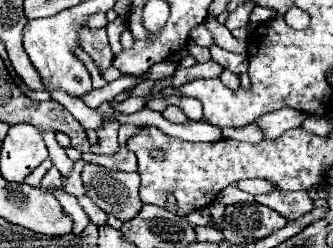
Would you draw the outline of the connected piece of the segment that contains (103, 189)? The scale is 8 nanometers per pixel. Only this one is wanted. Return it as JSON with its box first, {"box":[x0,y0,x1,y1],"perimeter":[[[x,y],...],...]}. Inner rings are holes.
{"box":[82,164,142,222],"perimeter":[[[86,164],[82,170],[82,182],[86,196],[100,210],[122,222],[132,220],[142,208],[142,200],[138,196],[138,172],[108,172],[102,166]]]}

